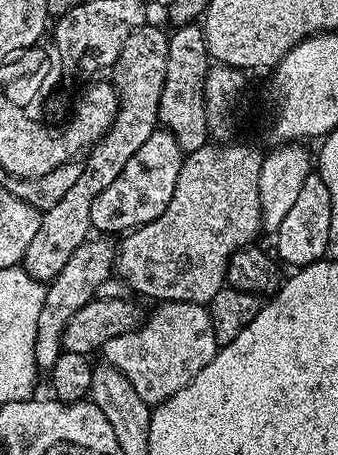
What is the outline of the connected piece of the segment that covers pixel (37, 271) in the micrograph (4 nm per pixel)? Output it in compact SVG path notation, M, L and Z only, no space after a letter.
M153 24L138 27L126 39L126 44L118 53L118 58L110 67L110 81L119 98L116 119L105 132L103 138L91 147L92 159L83 163L81 176L72 191L59 200L58 204L40 215L38 232L30 240L22 259L22 268L36 282L50 283L66 268L70 256L76 249L89 241L92 225L90 224L90 207L98 192L110 188L126 168L126 160L142 148L146 140L157 130L160 117L158 104L162 100L162 84L166 80L166 56L168 55L168 34L160 31Z

